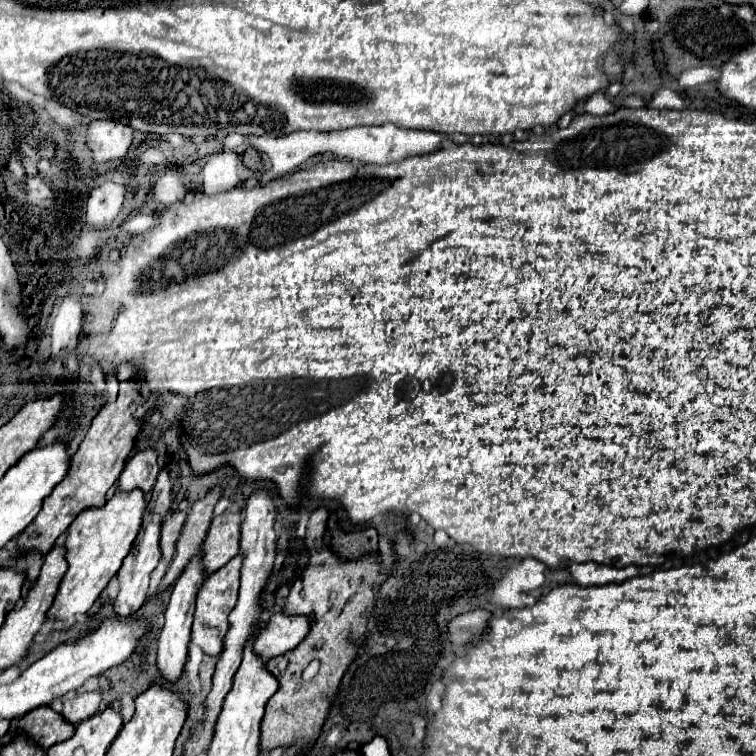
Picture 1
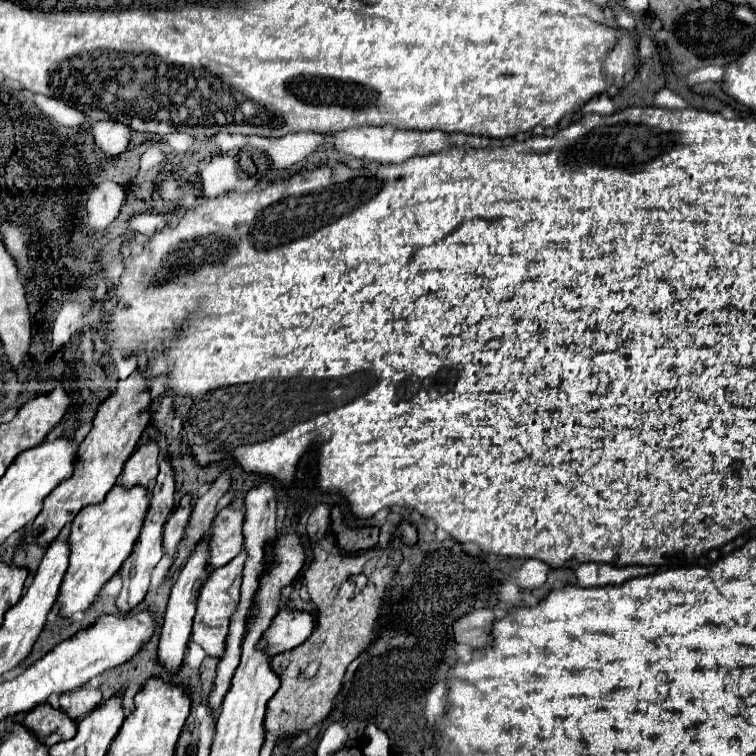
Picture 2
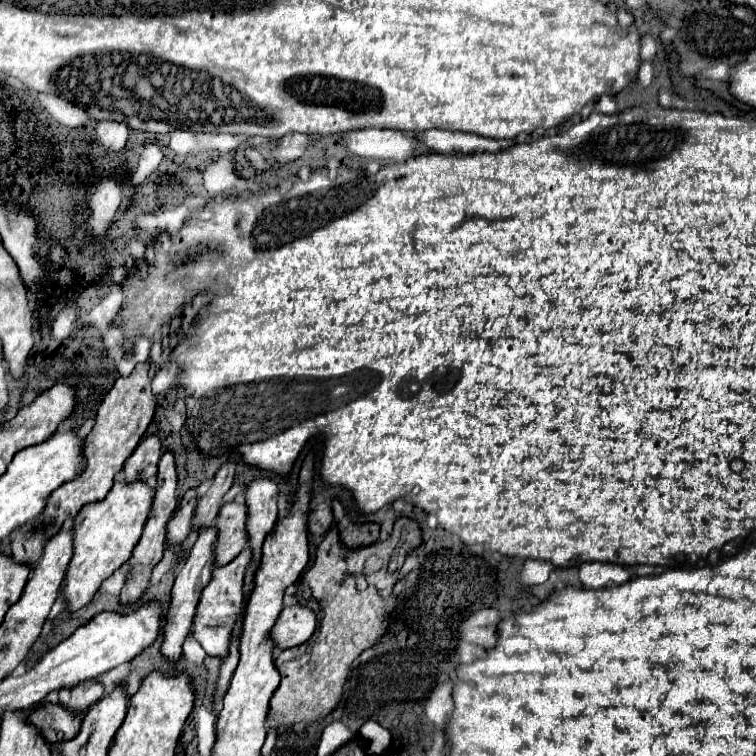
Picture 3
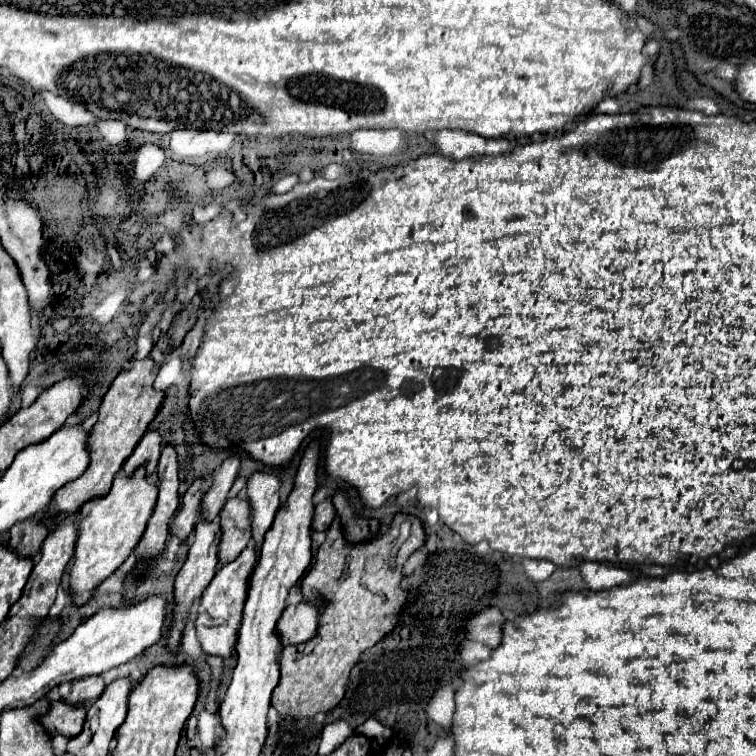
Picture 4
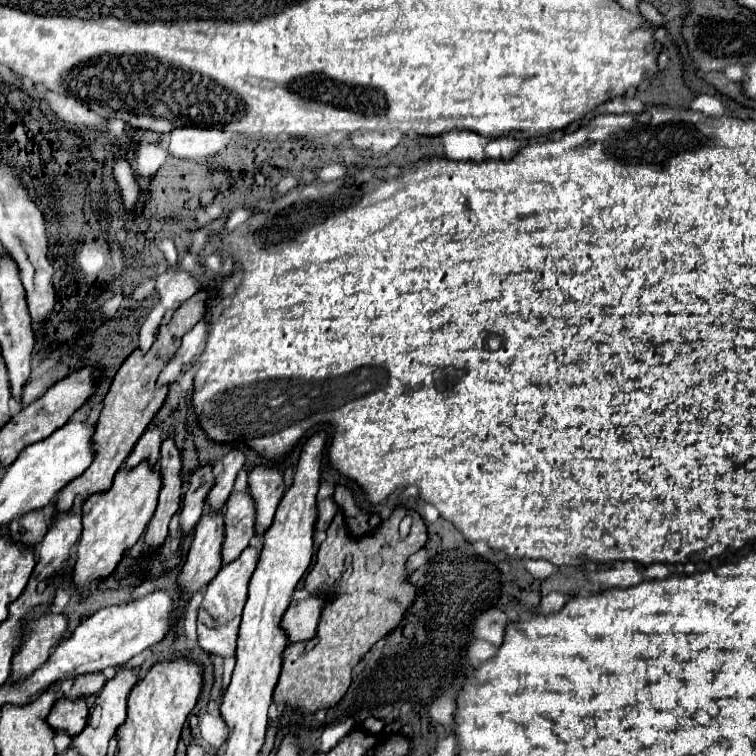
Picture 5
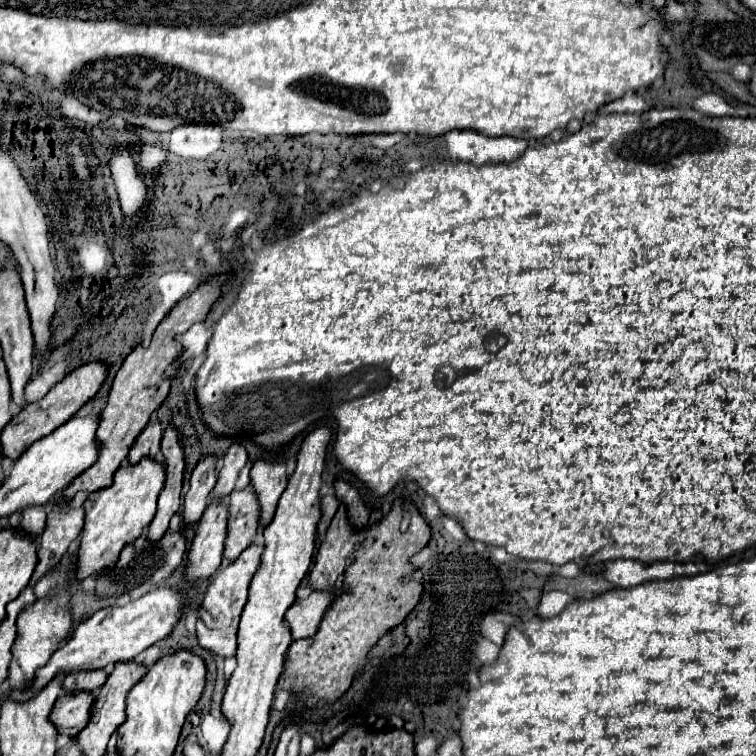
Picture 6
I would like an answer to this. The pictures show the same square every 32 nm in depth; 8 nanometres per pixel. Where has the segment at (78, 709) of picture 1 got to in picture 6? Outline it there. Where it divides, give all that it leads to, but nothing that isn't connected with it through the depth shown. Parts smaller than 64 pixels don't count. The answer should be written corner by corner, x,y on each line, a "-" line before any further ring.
98,668
98,670
80,670
80,672
68,672
64,678
64,688
72,690
72,692
80,692
80,690
94,690
98,686
102,686
106,680
106,670

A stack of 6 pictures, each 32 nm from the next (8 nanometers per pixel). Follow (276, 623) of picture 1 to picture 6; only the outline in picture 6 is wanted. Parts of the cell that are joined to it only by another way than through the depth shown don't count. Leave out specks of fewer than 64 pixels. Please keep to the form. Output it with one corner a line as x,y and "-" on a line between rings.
314,590
306,600
296,600
286,612
286,622
290,624
292,638
300,640
314,636
320,620
324,618
326,610
334,604
334,600
336,596
328,590

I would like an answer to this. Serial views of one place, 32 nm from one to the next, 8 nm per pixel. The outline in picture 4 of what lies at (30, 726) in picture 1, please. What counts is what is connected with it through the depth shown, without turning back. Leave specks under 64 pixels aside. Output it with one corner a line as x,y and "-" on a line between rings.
64,700
52,702
48,714
40,716
40,722
48,728
50,736
64,734
68,738
74,738
84,722
86,722
86,706
84,704
64,704

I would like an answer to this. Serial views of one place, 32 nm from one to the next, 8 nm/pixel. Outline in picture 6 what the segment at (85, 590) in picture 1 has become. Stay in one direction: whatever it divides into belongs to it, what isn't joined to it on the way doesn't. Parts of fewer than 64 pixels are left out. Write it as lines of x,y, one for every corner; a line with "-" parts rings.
144,456
138,464
124,462
114,472
112,486
100,488
88,496
84,504
84,536
78,550
78,578
86,578
90,574
102,572
106,566
112,566
116,562
116,556
120,554
120,548
136,540
136,536
142,536
144,528
156,514
156,500
164,488
164,476
164,462

